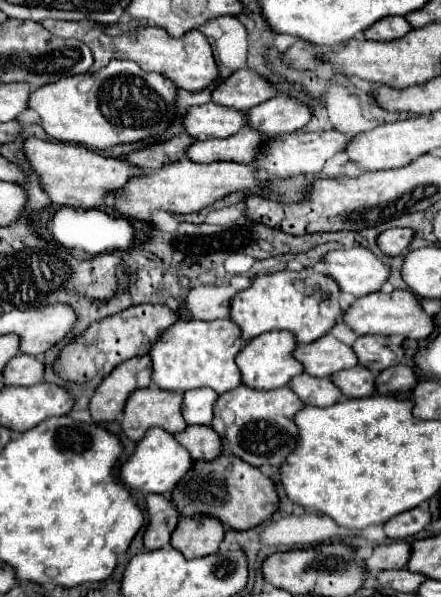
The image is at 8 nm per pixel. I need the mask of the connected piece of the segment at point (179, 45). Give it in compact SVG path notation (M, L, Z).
M44 21L44 27L56 37L72 37L84 41L94 55L92 73L102 69L112 59L130 59L136 61L144 71L156 71L172 79L180 89L188 91L200 91L218 79L218 63L214 59L212 47L208 43L208 37L198 29L182 37L172 37L162 27L148 27L144 33L140 33L140 37L108 37L106 33L100 33L102 27L94 21Z

